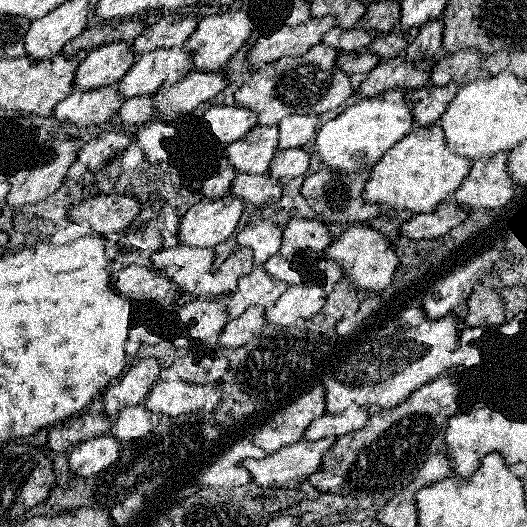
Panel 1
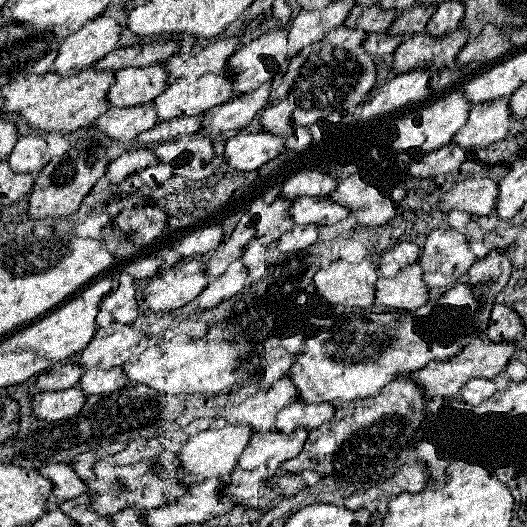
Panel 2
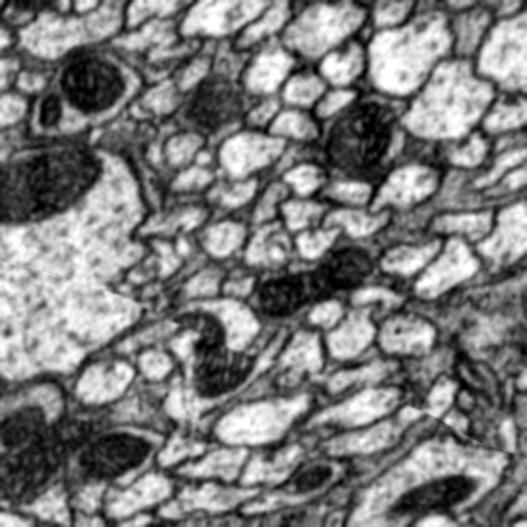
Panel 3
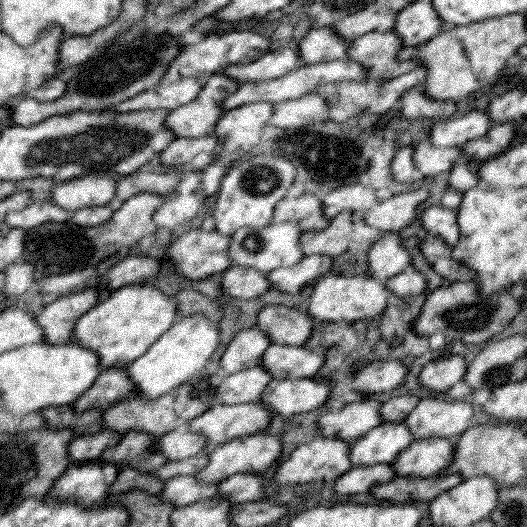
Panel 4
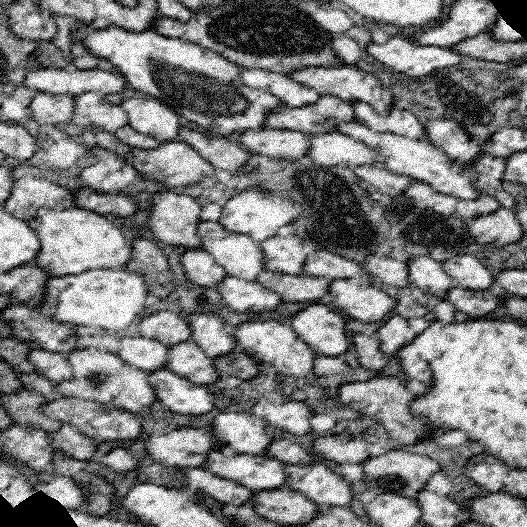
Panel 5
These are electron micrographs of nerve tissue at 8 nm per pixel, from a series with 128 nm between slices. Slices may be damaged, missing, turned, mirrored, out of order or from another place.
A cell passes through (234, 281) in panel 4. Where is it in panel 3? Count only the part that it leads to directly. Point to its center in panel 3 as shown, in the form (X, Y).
(358, 192)

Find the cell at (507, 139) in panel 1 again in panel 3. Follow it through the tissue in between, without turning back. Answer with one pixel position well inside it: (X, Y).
(526, 54)

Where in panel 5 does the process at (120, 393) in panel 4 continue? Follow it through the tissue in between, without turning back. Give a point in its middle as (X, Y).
(23, 284)

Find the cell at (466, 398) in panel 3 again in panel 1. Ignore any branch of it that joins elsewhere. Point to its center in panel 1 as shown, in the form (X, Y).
(486, 309)

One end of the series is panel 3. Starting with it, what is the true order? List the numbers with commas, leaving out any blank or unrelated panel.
3, 2, 1, 5, 4

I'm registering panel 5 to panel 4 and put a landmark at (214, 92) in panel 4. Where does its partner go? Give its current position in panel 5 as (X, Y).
(303, 101)

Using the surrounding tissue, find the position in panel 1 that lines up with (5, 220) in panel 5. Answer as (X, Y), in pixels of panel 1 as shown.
(479, 155)

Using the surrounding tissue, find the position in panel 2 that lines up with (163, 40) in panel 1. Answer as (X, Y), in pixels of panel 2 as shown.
(185, 79)

